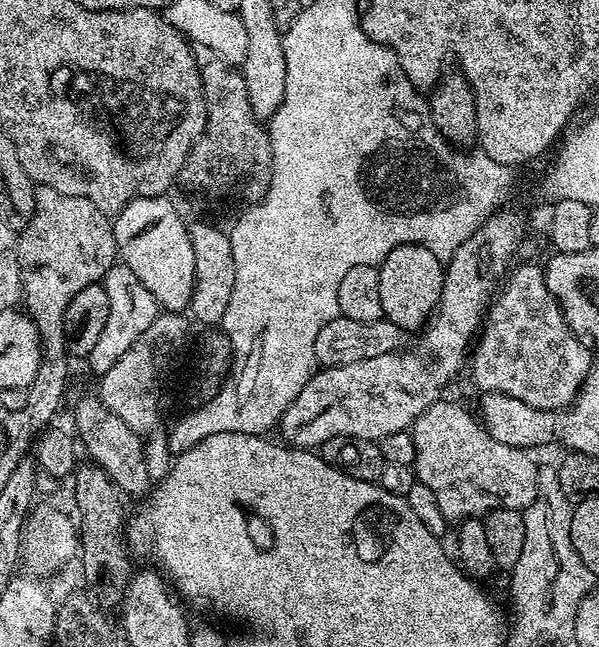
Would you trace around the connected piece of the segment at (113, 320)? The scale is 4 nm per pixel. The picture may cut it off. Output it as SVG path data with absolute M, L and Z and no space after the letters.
M122 262L115 263L109 269L102 283L106 298L110 298L110 314L106 318L106 327L102 330L98 343L86 358L89 370L96 372L97 377L104 376L106 370L110 370L110 366L114 366L114 362L118 362L118 358L122 358L122 354L126 354L126 350L130 350L130 346L134 346L134 342L138 342L138 338L142 338L142 334L150 330L154 318L162 311L154 294L150 294L150 290L146 290L146 286L142 286L138 277Z

